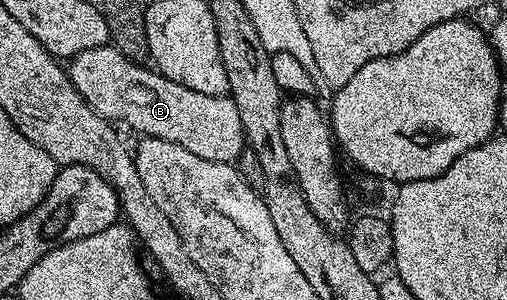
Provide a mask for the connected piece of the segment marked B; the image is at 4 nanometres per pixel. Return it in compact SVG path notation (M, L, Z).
M113 45L92 47L88 51L80 51L68 65L70 82L80 91L80 95L90 107L107 121L119 123L123 121L130 129L135 129L142 137L168 139L168 143L176 143L184 147L184 151L192 151L192 155L200 155L200 159L208 159L216 163L234 163L246 145L246 137L242 134L240 111L236 111L233 97L217 97L216 95L200 95L200 91L192 91L172 79L168 79L157 68L146 63L128 59Z

